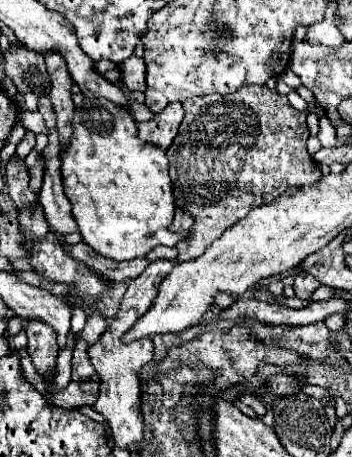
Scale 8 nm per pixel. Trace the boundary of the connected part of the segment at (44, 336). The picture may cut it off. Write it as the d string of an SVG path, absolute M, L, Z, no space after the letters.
M27 321L25 325L25 333L27 333L27 351L33 359L33 365L37 369L37 373L47 373L55 367L55 359L57 359L57 333L55 329L49 329L49 325L41 323L41 321Z

